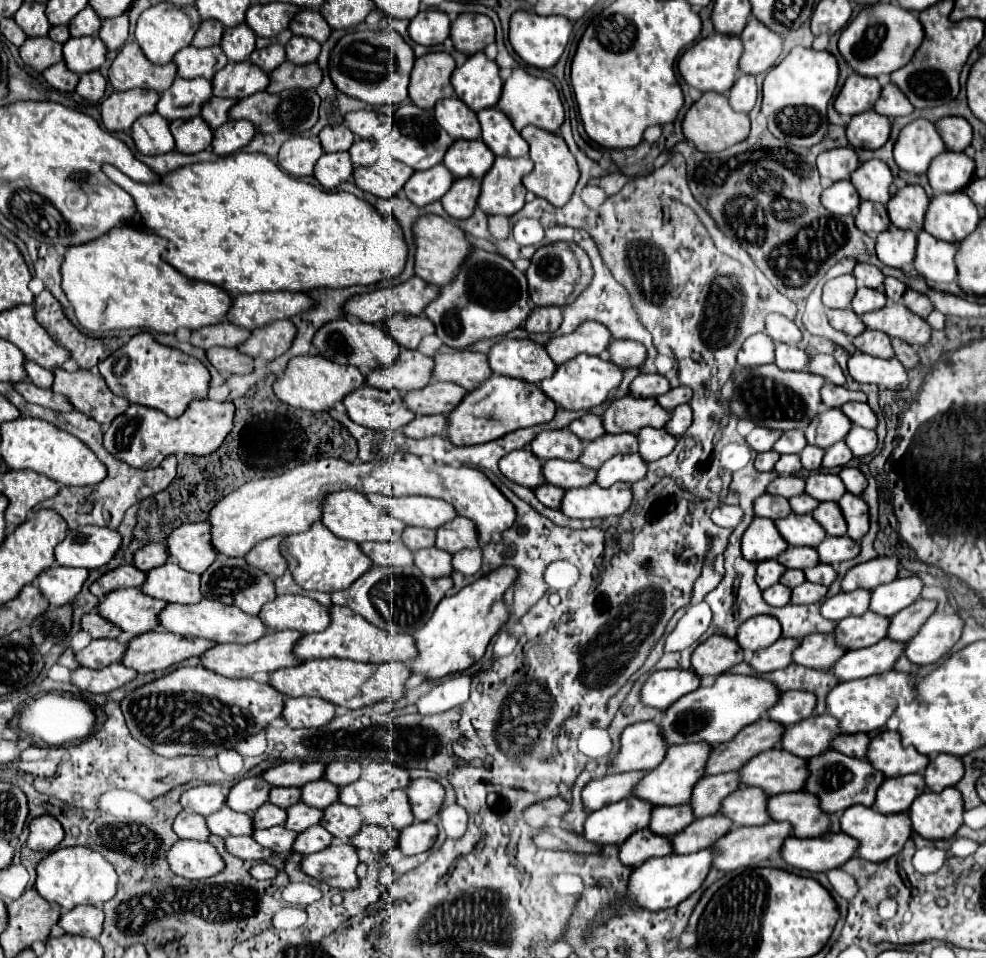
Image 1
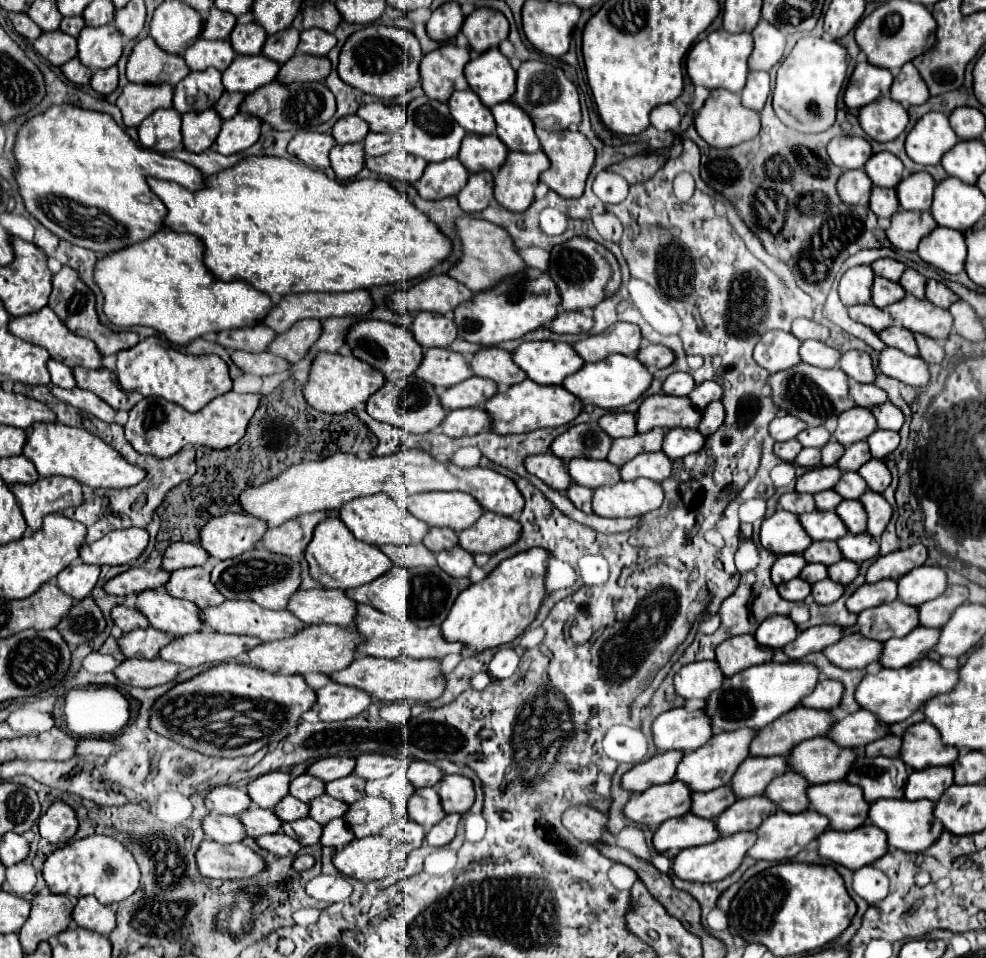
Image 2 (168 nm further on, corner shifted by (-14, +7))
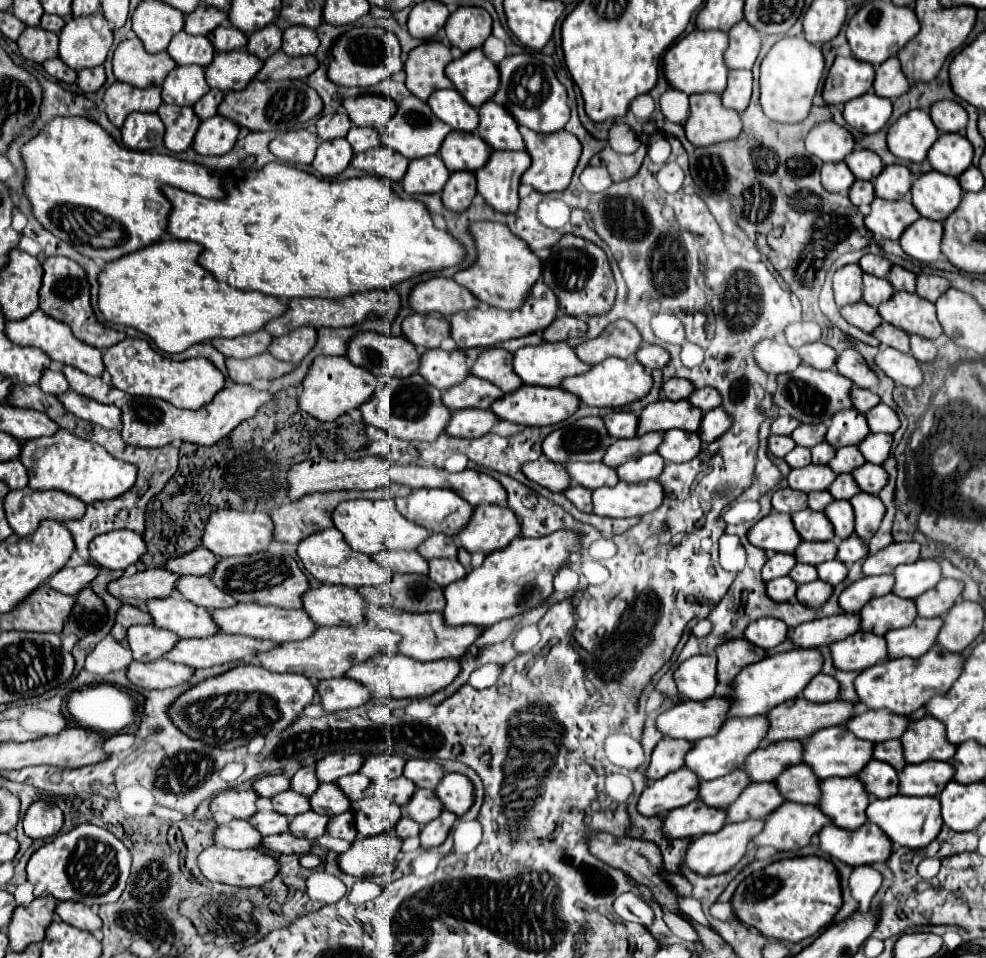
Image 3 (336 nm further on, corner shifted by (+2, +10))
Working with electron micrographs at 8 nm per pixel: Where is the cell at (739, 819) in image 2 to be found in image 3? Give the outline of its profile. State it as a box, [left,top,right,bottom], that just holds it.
[726,783,784,821]

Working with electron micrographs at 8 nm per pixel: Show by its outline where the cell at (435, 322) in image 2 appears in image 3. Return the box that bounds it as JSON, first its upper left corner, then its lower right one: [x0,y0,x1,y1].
[402,313,450,349]

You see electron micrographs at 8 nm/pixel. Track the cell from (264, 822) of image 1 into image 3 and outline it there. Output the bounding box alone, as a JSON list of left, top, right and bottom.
[272,789,310,817]

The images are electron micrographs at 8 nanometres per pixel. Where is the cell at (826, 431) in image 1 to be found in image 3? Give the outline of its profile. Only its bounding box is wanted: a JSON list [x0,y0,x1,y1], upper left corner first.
[826,409,870,449]

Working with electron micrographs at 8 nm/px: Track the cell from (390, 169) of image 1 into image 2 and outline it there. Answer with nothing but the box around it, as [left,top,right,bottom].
[366,130,426,184]

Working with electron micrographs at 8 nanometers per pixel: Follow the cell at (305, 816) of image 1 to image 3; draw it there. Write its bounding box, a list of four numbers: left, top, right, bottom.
[310,783,352,817]

